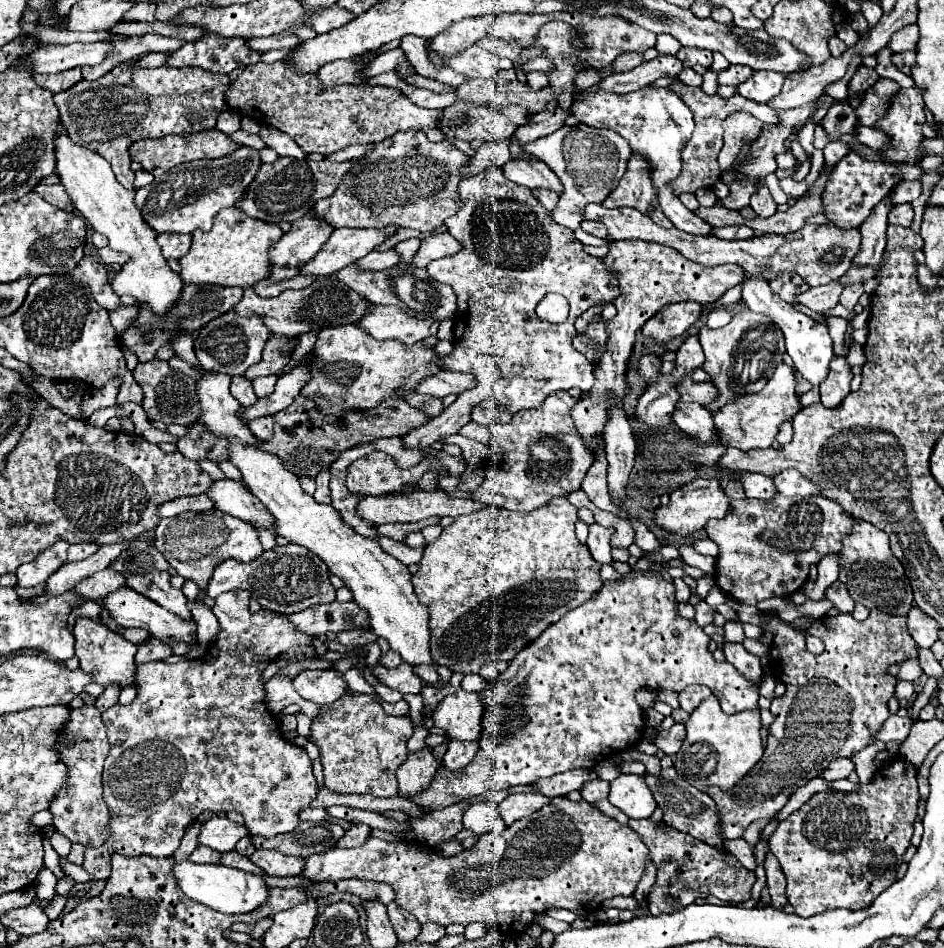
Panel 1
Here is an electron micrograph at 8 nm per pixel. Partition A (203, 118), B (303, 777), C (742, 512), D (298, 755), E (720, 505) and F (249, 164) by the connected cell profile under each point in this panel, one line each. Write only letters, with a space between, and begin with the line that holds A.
A
B D
C
E
F

